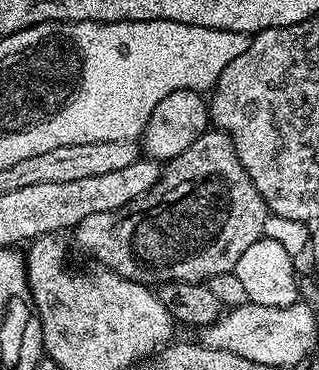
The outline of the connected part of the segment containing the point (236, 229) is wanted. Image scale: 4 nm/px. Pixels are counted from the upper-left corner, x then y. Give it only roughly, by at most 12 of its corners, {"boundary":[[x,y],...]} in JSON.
{"boundary":[[226,132],[75,235],[150,286],[232,272],[265,199]]}

